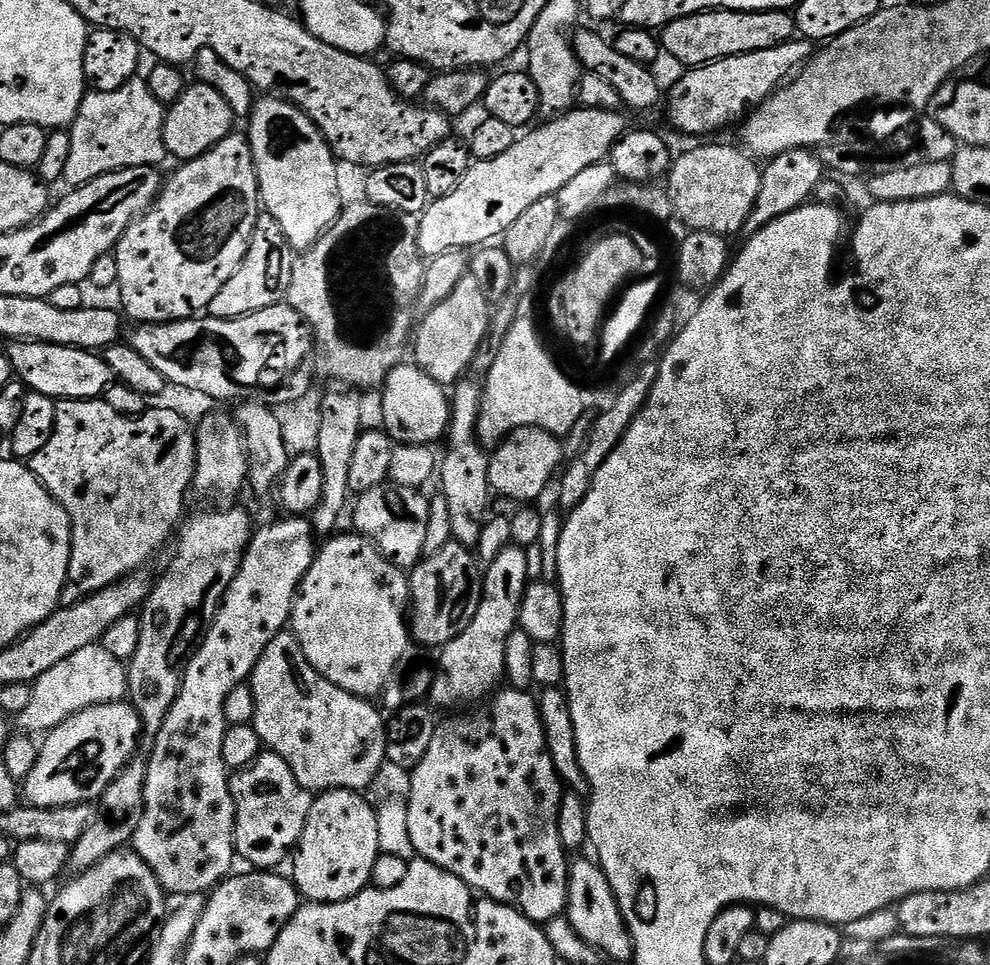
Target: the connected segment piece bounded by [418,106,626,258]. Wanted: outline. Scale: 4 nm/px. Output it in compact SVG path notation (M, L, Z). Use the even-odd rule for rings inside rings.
M576 106L562 116L549 119L545 123L548 124L545 128L533 127L525 131L516 139L514 146L506 150L506 154L498 154L498 158L473 162L470 170L466 170L466 178L462 178L462 183L449 196L432 200L419 217L419 220L421 219L420 232L418 231L420 255L431 258L459 248L475 250L495 241L492 240L495 236L496 239L503 237L504 232L510 230L510 225L532 203L539 202L547 196L555 196L562 190L562 186L566 186L566 182L570 182L570 178L582 174L586 166L602 164L609 159L613 146L626 131L623 114L625 115L623 111L611 108Z

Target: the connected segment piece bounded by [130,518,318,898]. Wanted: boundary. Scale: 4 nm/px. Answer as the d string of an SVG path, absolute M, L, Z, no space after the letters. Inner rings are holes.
M284 519L288 520L280 520L269 528L255 529L238 574L234 582L230 582L224 601L216 612L216 620L200 643L196 657L188 663L178 698L174 706L170 706L170 714L166 714L162 730L158 730L156 739L150 744L152 757L146 760L148 773L144 783L144 813L130 844L142 862L154 870L154 878L158 878L165 893L173 897L176 895L176 898L211 893L233 871L232 860L237 859L236 803L232 801L230 770L222 758L222 738L229 728L224 713L226 694L251 677L266 646L279 632L289 627L292 605L300 591L300 583L304 581L304 575L310 570L318 551L311 519Z

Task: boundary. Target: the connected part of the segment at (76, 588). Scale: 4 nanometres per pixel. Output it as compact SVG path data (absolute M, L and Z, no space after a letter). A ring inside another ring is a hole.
M102 398L99 400L60 400L56 405L54 435L50 437L50 442L46 442L46 446L42 446L42 450L38 450L38 454L34 454L34 458L30 461L30 467L45 490L64 507L72 523L72 549L68 563L68 581L65 582L60 595L61 605L67 606L77 604L79 600L85 600L87 596L93 596L98 590L102 590L106 586L117 584L124 576L130 576L133 572L141 571L147 565L144 563L168 539L170 539L169 541L173 539L174 533L185 515L184 499L188 496L188 488L190 492L196 478L196 434L193 425L191 423L188 425L187 418L172 408L152 406L140 416L123 416L118 414L118 410L113 410Z

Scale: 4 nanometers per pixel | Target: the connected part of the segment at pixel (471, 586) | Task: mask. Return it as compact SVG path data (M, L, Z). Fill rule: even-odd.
M447 542L436 553L425 555L410 572L410 636L428 648L443 649L478 614L484 593L482 568L471 547Z

